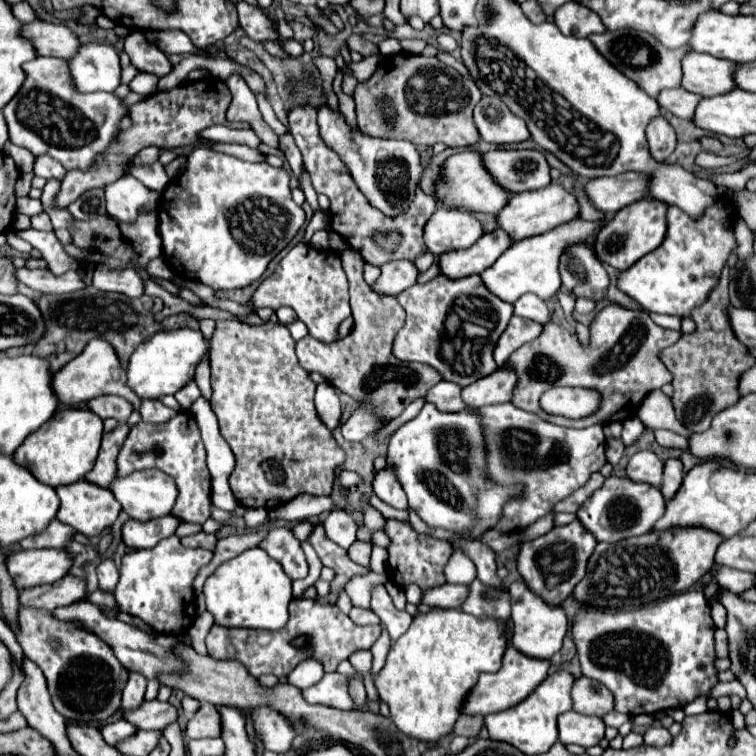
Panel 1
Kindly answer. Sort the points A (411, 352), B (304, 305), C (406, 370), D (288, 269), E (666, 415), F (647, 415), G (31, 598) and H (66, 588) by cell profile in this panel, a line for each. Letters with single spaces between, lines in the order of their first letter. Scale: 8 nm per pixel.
A
B D
C
E F
G H

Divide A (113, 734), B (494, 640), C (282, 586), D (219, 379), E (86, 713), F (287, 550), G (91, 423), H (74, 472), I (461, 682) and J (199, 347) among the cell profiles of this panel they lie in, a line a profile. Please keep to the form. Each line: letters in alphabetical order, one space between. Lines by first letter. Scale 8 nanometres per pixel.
A
B I
C
D
E
F
G H
J

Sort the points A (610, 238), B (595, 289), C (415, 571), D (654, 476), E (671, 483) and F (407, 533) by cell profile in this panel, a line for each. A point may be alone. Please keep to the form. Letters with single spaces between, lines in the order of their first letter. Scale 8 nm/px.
A
B
C F
D
E

